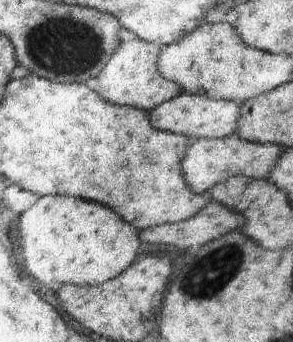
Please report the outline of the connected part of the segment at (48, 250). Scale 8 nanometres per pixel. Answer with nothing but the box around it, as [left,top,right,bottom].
[18,196,138,290]

